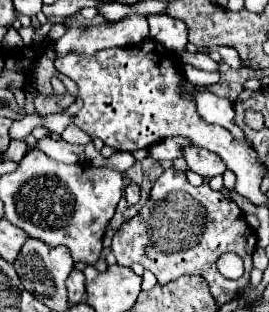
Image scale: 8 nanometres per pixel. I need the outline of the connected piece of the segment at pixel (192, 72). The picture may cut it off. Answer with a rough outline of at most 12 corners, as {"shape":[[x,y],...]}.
{"shape":[[184,64],[183,75],[196,85],[212,85],[220,72],[204,72]]}

